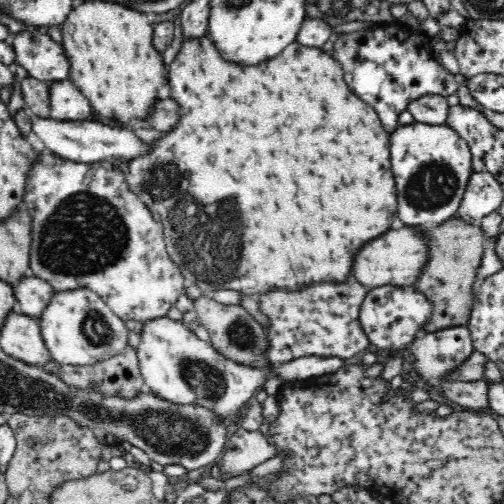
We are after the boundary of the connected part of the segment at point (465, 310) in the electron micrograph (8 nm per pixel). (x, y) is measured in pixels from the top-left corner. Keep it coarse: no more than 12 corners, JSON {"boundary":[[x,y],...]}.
{"boundary":[[457,216],[428,226],[433,255],[414,284],[436,304],[426,332],[466,327],[486,238]]}

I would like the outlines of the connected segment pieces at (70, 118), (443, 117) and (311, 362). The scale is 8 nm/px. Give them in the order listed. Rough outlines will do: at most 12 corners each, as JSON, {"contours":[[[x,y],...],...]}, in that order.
{"contours":[[[72,80],[50,83],[50,117],[85,121],[92,106]],[[428,95],[410,103],[417,122],[447,125],[446,97]],[[305,356],[279,364],[281,377],[306,381],[336,372],[344,360]]]}

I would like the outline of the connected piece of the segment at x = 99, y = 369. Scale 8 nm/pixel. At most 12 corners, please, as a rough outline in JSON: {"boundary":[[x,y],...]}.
{"boundary":[[128,347],[92,367],[60,366],[71,390],[135,399],[146,390]]}

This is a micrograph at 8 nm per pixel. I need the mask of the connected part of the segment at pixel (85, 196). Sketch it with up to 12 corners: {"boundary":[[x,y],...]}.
{"boundary":[[42,158],[30,264],[122,320],[188,285],[112,160]]}

